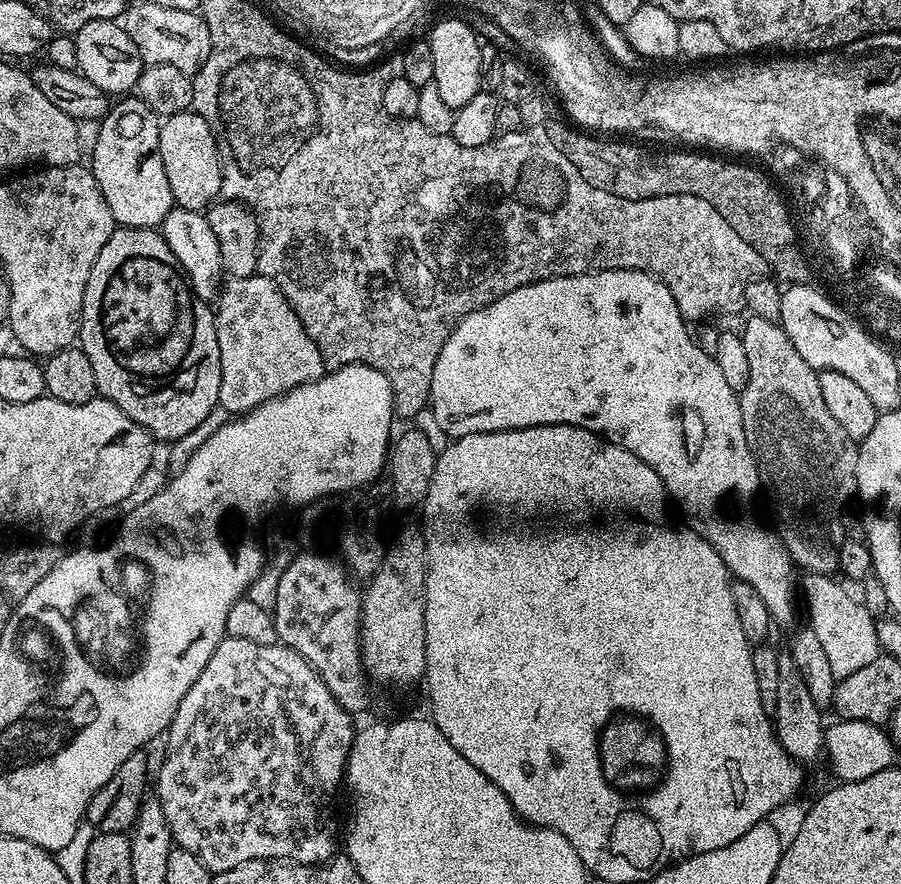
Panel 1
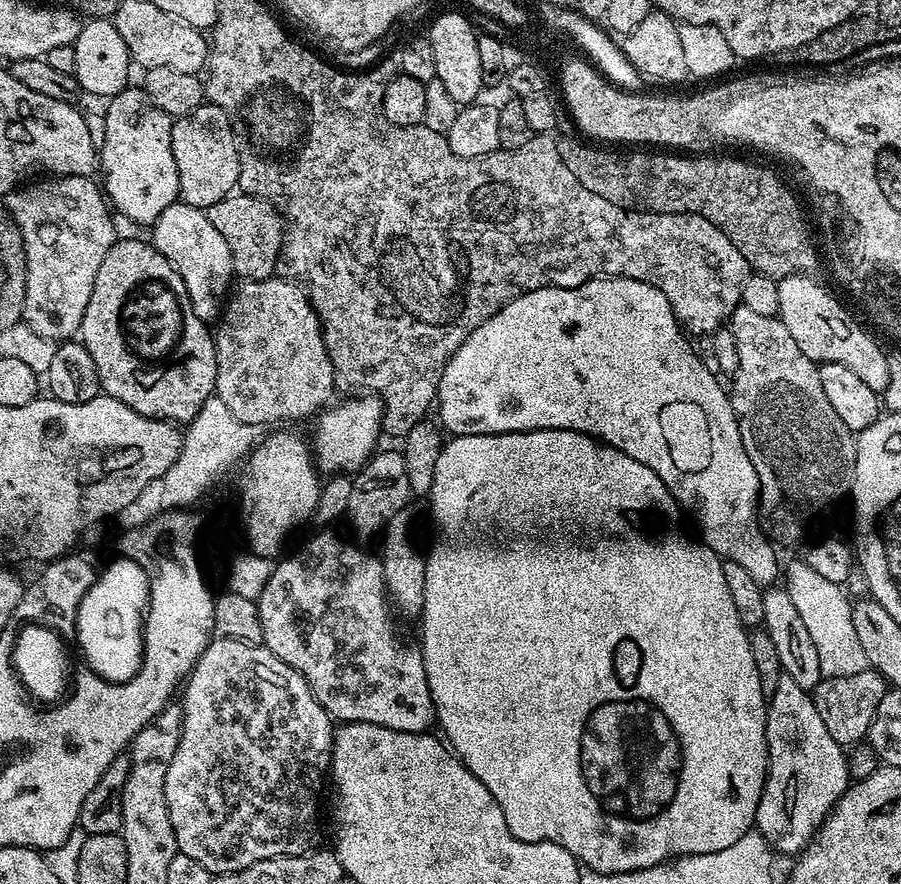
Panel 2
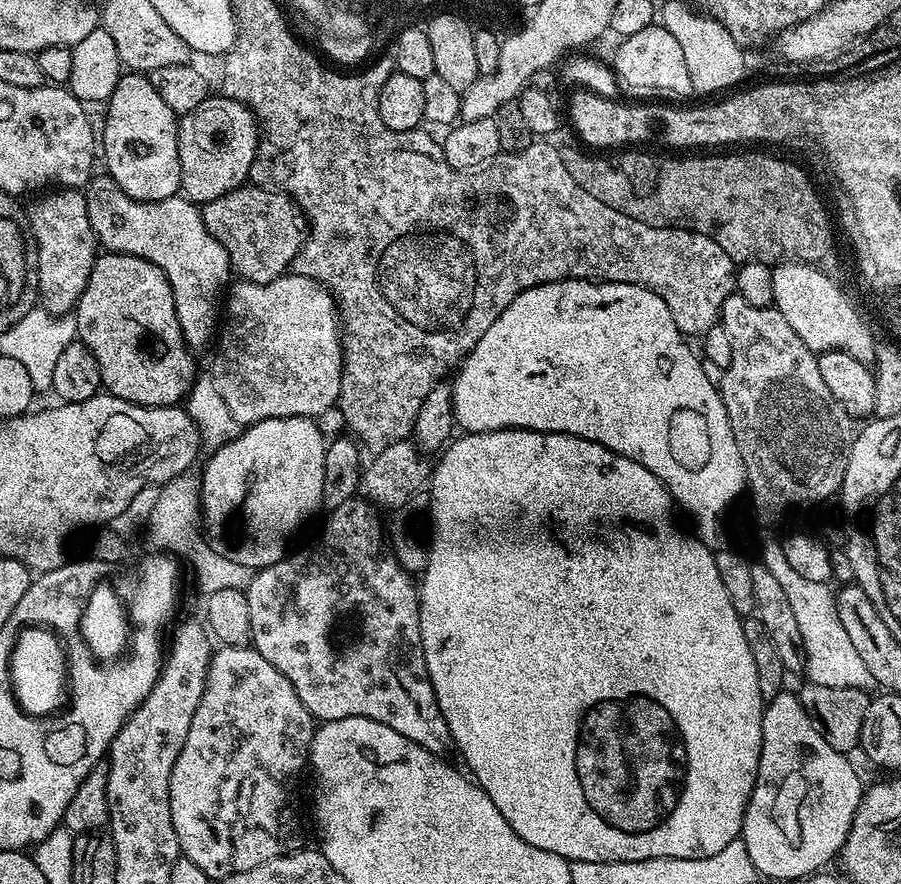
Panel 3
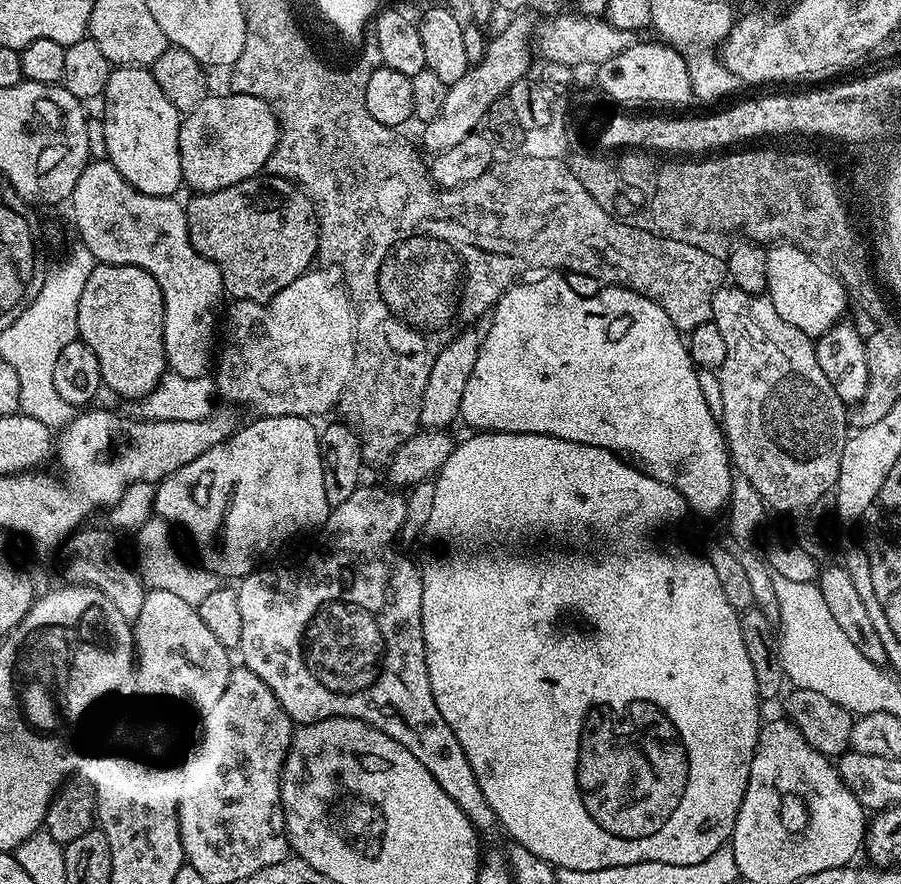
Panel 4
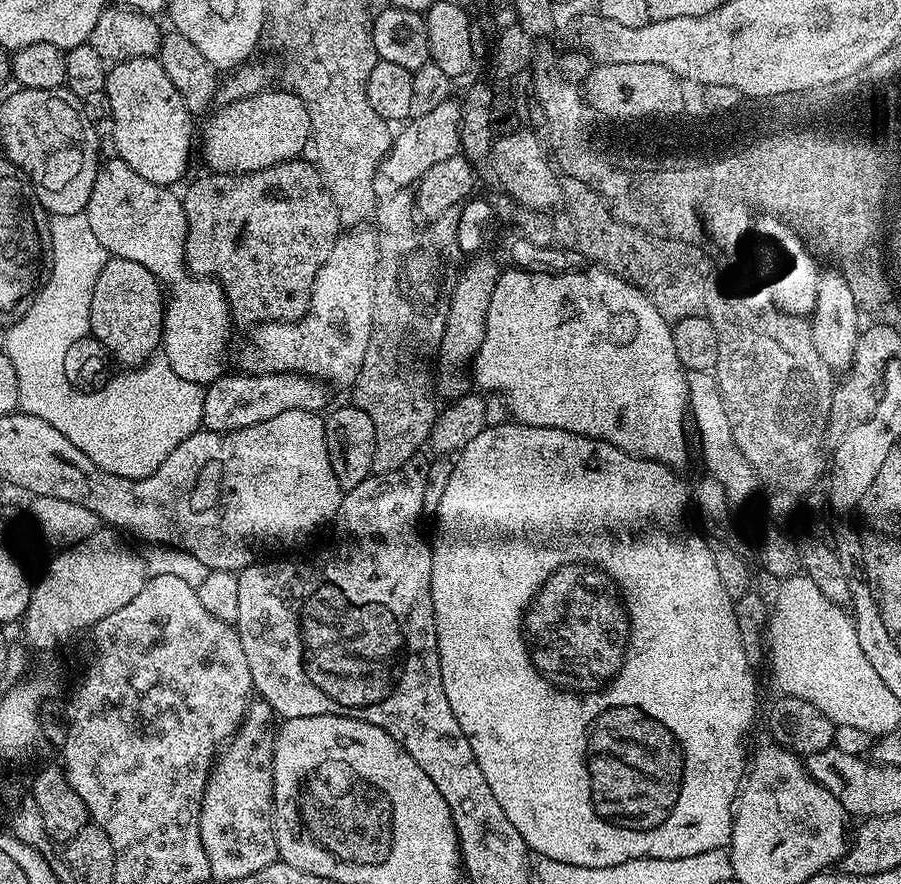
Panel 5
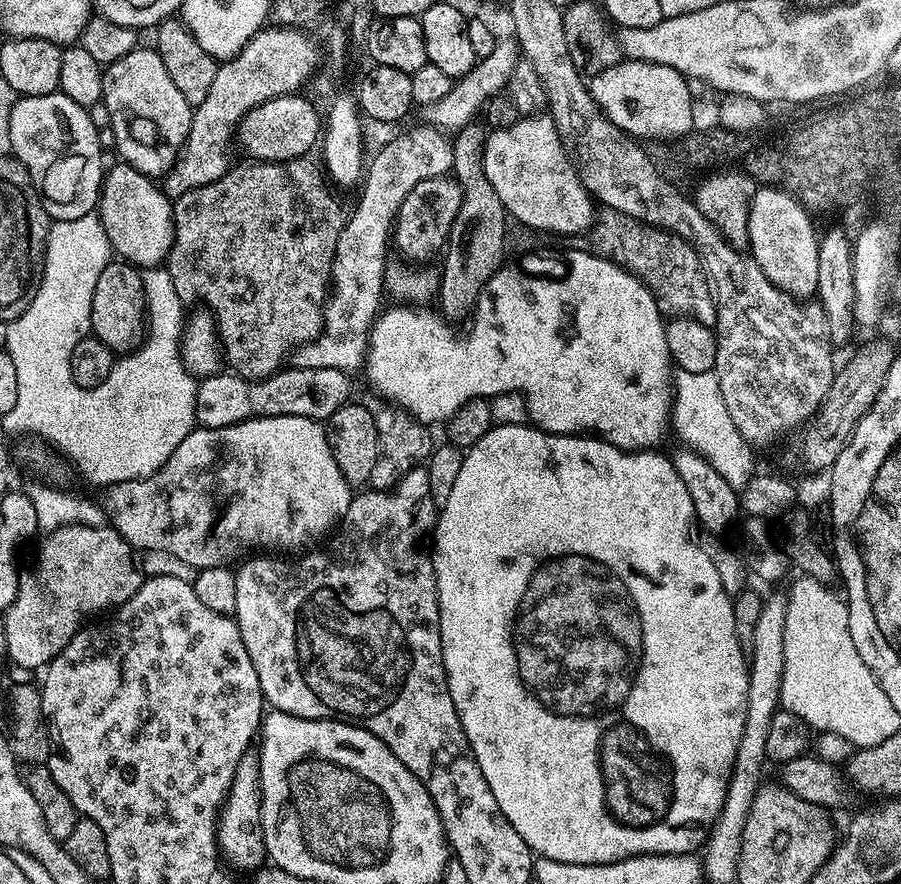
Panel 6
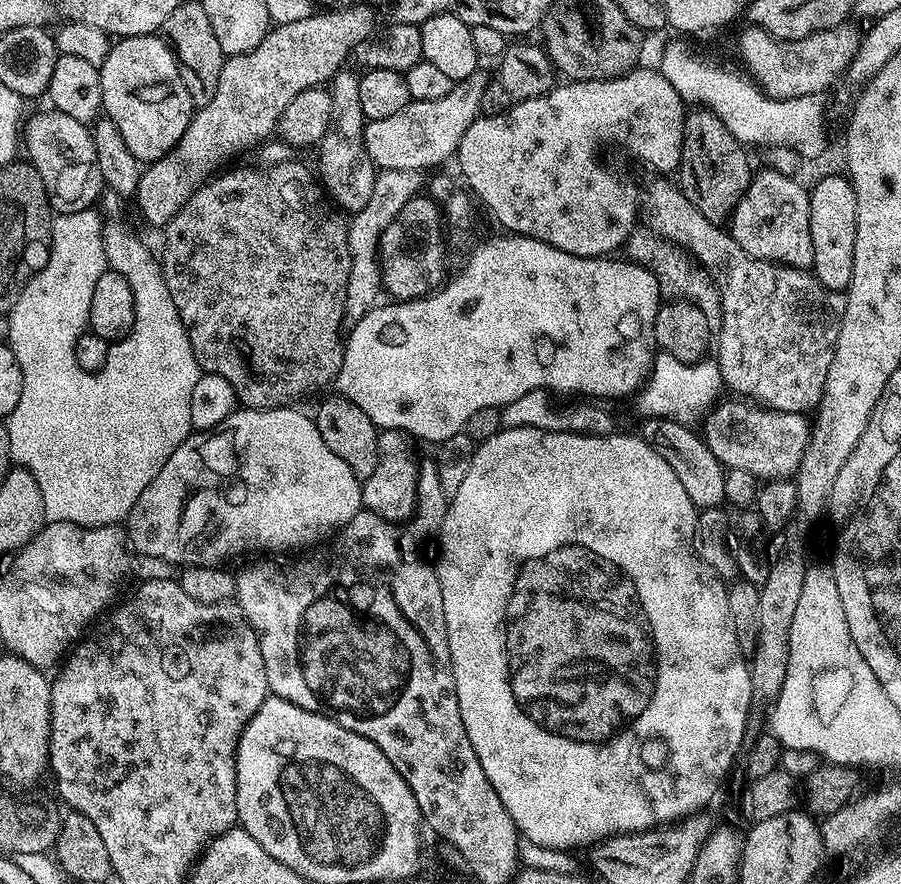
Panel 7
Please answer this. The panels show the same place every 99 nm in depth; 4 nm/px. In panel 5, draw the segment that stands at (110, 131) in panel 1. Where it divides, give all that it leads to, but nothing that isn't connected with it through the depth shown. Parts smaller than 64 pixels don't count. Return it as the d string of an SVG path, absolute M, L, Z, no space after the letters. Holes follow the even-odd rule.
M139 56L113 63L108 68L108 81L104 84L103 95L108 96L108 108L112 121L112 141L116 146L115 155L129 164L130 169L146 178L146 181L165 186L176 186L188 168L188 155L192 152L193 113L182 103L182 94L174 90L174 82L166 78L159 59Z

